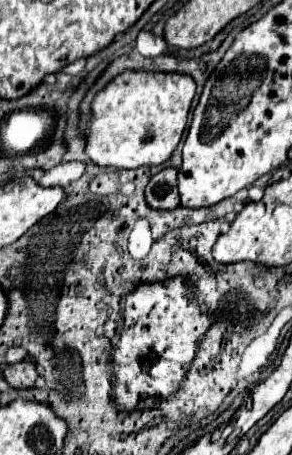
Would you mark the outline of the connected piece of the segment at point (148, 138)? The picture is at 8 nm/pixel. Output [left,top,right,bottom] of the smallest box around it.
[86,71,196,169]

